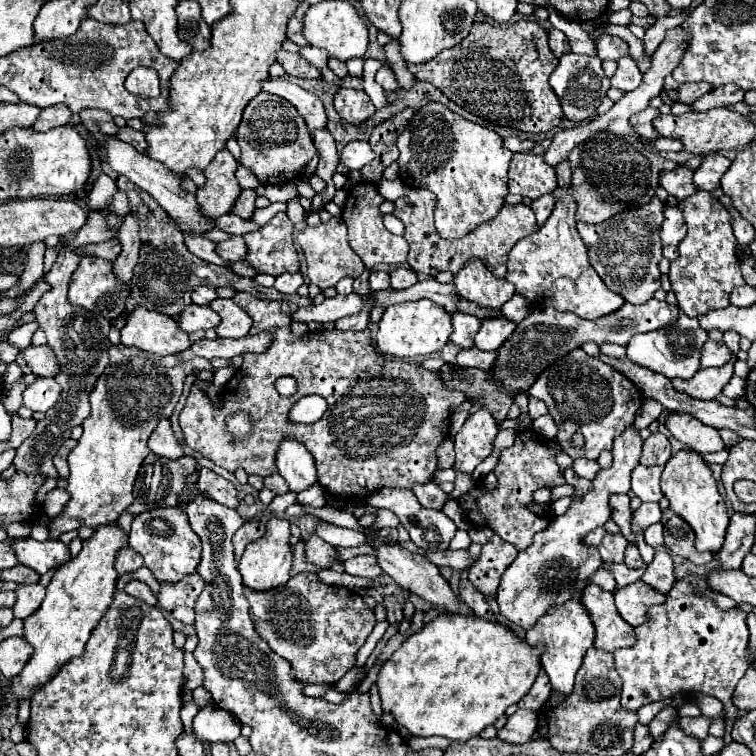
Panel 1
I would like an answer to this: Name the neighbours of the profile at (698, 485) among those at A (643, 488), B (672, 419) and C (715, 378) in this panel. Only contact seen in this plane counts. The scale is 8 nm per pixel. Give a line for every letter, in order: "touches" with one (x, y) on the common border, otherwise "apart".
A: touches (660, 481)
B: touches (693, 450)
C: apart

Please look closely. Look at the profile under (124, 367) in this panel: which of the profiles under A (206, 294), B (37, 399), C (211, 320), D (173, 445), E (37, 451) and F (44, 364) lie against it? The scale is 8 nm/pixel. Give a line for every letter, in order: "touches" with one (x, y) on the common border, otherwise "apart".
A: apart
B: apart
C: apart
D: touches (151, 434)
E: touches (95, 384)
F: apart

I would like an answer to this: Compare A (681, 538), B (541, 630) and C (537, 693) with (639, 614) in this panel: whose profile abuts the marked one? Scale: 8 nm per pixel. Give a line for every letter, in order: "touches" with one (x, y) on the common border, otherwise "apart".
A: apart
B: apart
C: apart

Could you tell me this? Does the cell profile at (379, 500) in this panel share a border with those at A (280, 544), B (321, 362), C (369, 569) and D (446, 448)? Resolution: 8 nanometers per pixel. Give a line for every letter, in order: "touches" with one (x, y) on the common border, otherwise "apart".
A: apart
B: touches (389, 487)
C: apart
D: apart

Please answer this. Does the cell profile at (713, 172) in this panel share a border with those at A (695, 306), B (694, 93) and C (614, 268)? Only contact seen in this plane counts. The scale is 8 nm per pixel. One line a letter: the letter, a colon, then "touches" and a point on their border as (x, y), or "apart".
A: touches (704, 190)
B: apart
C: apart

